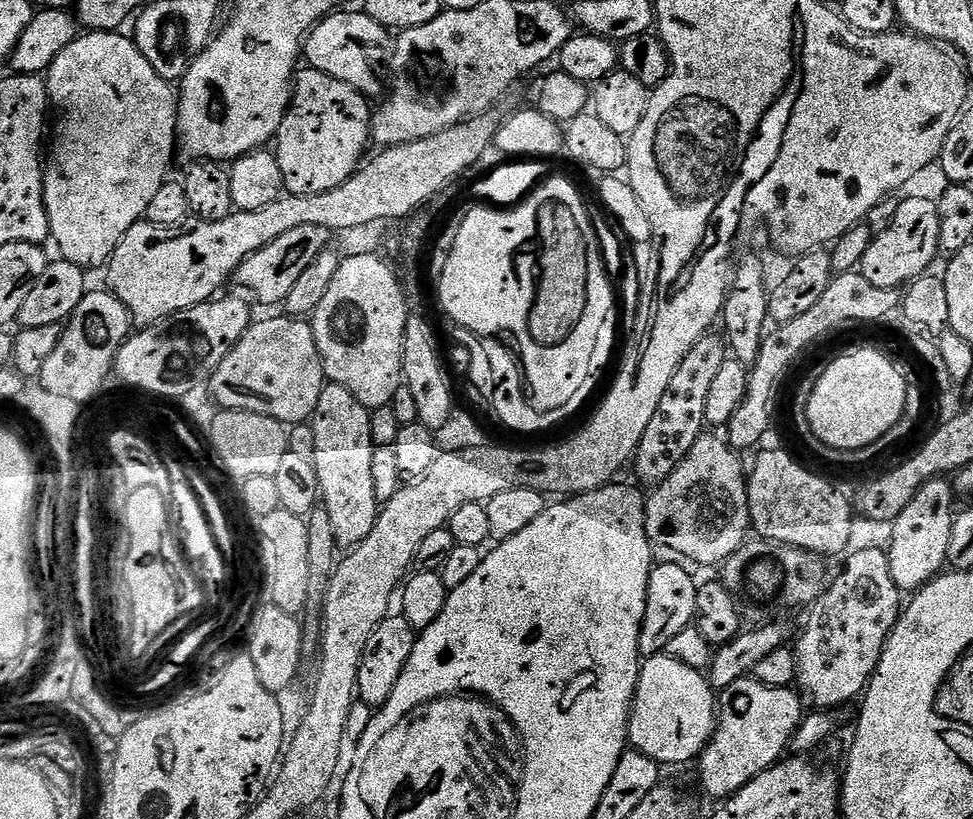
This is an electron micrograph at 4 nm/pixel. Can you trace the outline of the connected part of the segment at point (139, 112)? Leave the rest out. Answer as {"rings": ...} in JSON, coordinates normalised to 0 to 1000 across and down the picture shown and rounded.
{"rings":[[[122,38],[117,39],[90,39],[89,42],[79,43],[77,51],[68,56],[60,71],[49,83],[47,89],[47,101],[49,104],[49,120],[54,133],[62,136],[62,143],[58,147],[58,167],[52,167],[51,184],[47,190],[47,204],[45,208],[45,245],[47,247],[47,261],[51,266],[51,281],[53,282],[51,293],[65,316],[71,317],[73,322],[79,322],[80,326],[94,330],[94,327],[106,328],[111,317],[117,310],[121,295],[144,269],[152,263],[154,245],[162,232],[174,219],[173,204],[177,200],[177,184],[183,181],[183,117],[179,111],[178,104],[166,96],[162,85],[150,73],[139,48],[132,49]]]}

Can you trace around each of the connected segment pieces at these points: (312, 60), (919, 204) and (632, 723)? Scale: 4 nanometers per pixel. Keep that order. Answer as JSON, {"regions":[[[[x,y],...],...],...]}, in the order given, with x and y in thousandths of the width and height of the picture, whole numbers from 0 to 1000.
{"regions":[[[[346,12],[339,20],[334,20],[329,28],[323,31],[312,50],[311,72],[316,82],[327,85],[331,90],[339,90],[339,95],[347,95],[360,105],[364,105],[379,120],[390,118],[391,98],[378,74],[378,59],[391,54],[397,44],[397,35],[384,22],[377,20],[373,12],[358,15]]],[[[937,239],[934,244],[921,249],[919,271],[911,281],[899,284],[894,295],[894,305],[884,316],[882,328],[885,337],[898,349],[928,353],[930,349],[951,336],[966,308],[966,263],[961,243]]],[[[686,799],[667,801],[659,810],[654,850],[650,853],[650,871],[645,878],[645,907],[653,917],[672,926],[679,935],[707,933],[710,928],[712,932],[730,906],[736,890],[737,873],[738,850],[724,821],[701,813],[701,808]]]]}

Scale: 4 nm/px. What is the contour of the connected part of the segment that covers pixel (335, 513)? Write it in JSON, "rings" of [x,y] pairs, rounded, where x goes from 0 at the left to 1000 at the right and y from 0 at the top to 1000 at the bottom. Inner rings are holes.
{"rings":[[[340,466],[334,468],[331,481],[327,486],[327,496],[319,514],[323,525],[323,549],[325,551],[324,569],[327,574],[327,593],[329,609],[335,628],[339,628],[339,639],[343,642],[343,657],[350,670],[361,672],[373,662],[384,647],[386,631],[390,630],[392,617],[384,608],[384,579],[380,574],[380,559],[384,559],[386,543],[380,530],[381,502],[356,476],[356,471],[347,471]]]}

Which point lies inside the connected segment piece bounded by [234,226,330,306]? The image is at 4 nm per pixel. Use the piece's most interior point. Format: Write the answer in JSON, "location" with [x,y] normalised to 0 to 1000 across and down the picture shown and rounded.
{"location":[275,336]}

